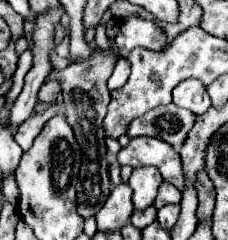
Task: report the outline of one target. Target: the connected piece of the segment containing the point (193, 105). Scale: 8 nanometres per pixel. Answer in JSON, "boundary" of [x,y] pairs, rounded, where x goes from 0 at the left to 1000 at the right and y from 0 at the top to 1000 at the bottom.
{"boundary":[[[811,329],[759,371],[759,429],[811,446],[855,479],[890,479],[925,446],[925,413],[899,379],[899,354],[864,329]]]}

